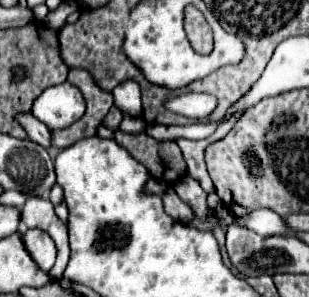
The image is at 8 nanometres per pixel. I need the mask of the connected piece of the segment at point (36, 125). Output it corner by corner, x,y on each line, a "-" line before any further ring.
30,112
16,114
16,120
18,120
18,124
26,130
28,138
30,138
32,142
36,142
36,144
40,144
40,146
44,146
44,148
50,146
50,130
48,130
40,120
36,120

